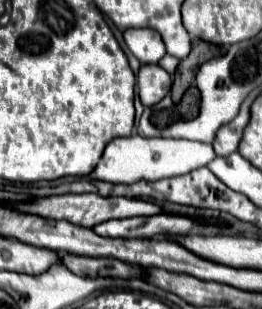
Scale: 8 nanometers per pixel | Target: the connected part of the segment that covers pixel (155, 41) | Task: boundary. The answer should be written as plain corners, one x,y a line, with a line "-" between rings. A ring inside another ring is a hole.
140,29
140,31
126,31
124,41
132,55
142,63
142,65
156,65
164,55
164,43
156,31

